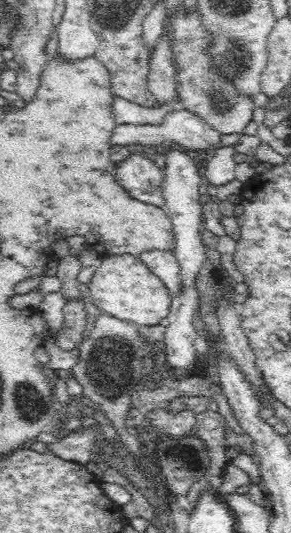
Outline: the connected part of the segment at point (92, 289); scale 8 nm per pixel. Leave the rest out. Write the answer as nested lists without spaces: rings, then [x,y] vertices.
[[[130,254],[106,255],[88,286],[92,302],[106,315],[129,321],[136,326],[159,325],[169,314],[169,290],[164,287],[162,279],[156,277],[138,257]]]

